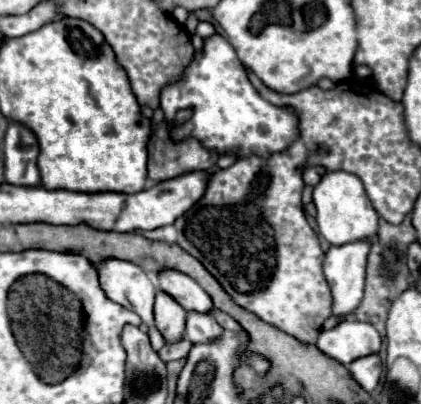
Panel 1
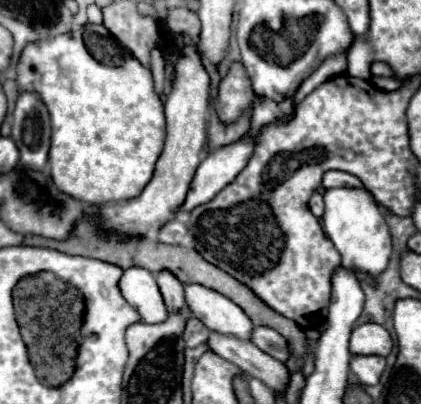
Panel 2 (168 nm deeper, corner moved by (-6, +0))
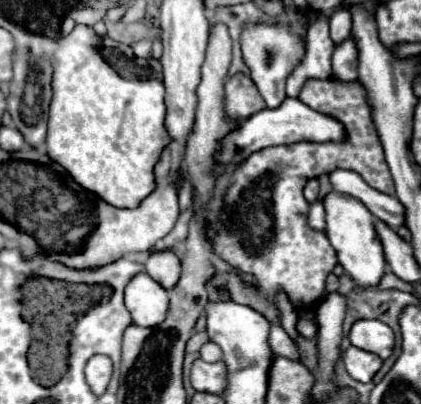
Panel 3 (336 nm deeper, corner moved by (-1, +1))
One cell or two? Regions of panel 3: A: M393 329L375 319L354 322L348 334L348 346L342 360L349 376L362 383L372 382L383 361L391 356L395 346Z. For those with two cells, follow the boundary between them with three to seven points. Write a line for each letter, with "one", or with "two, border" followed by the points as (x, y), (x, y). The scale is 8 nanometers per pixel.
A: two, border (349, 344), (376, 353), (383, 360)

